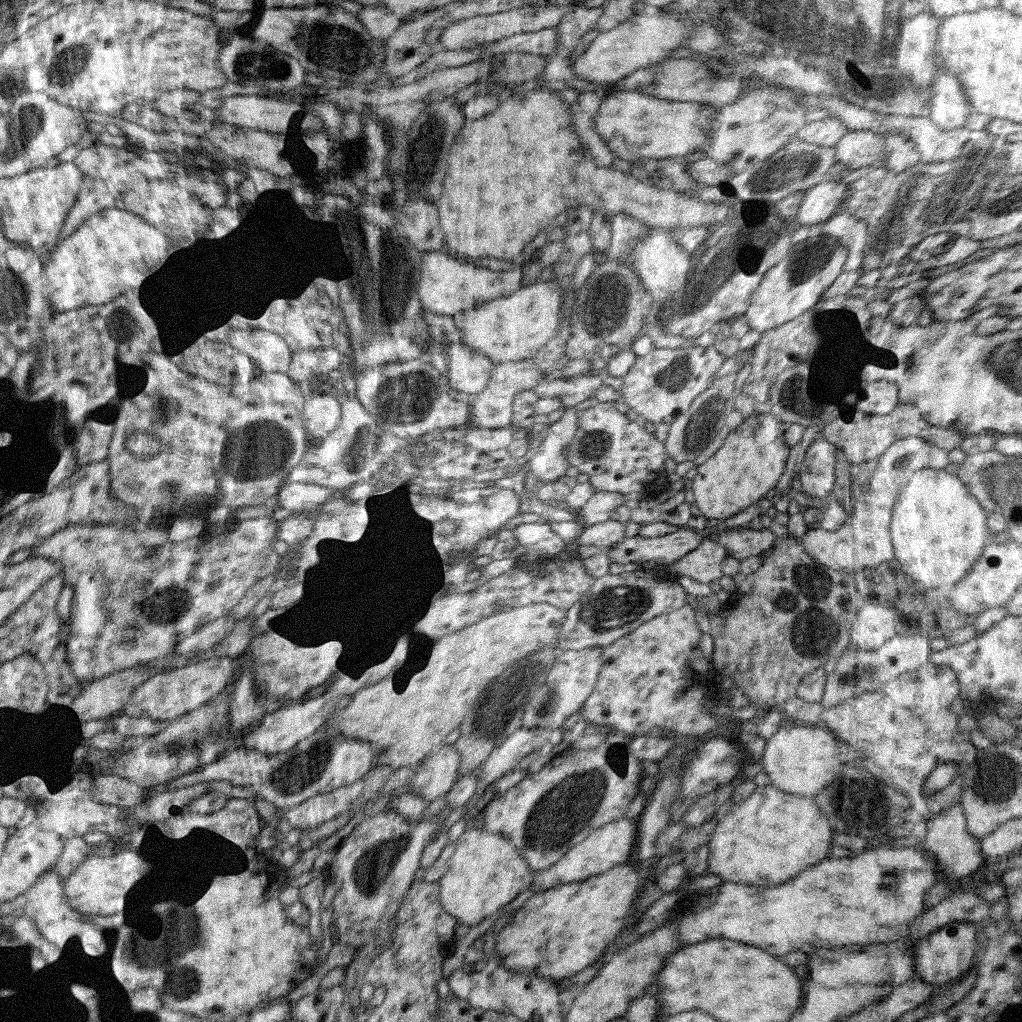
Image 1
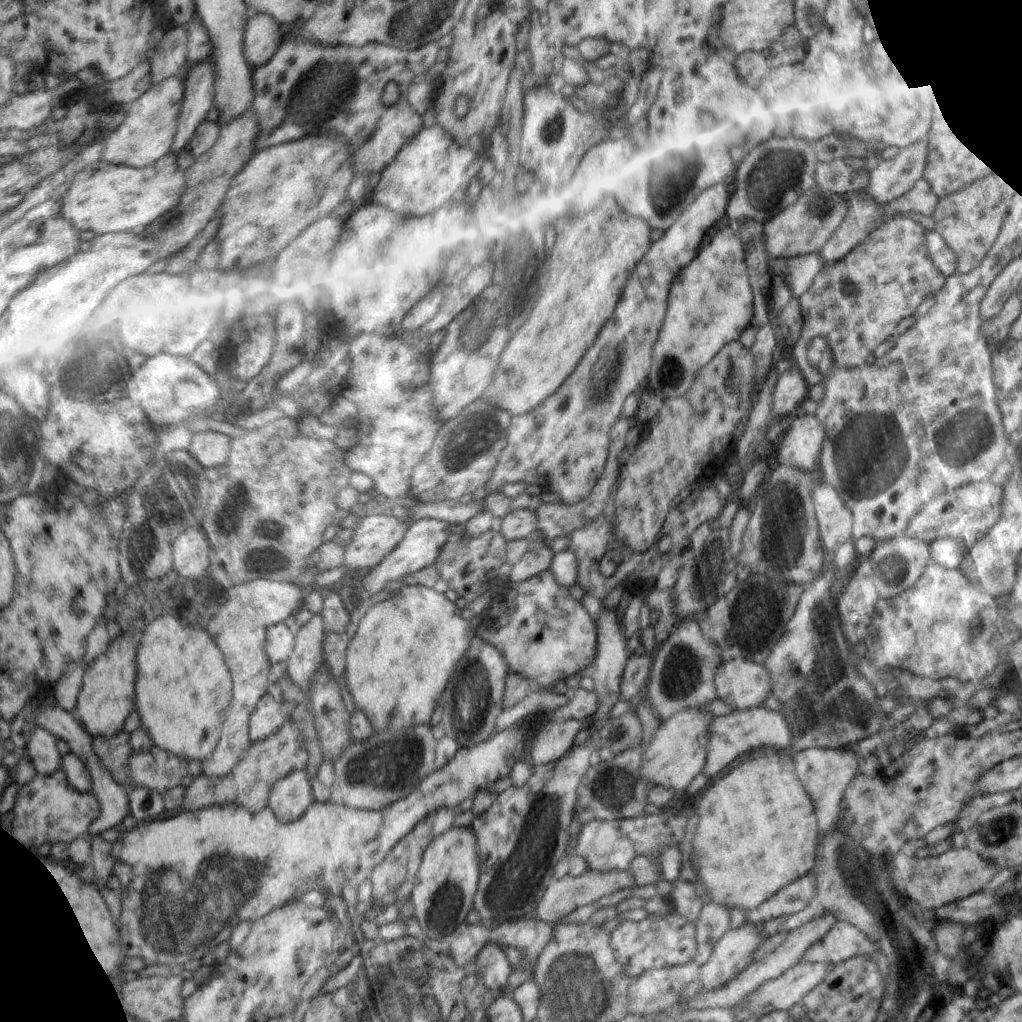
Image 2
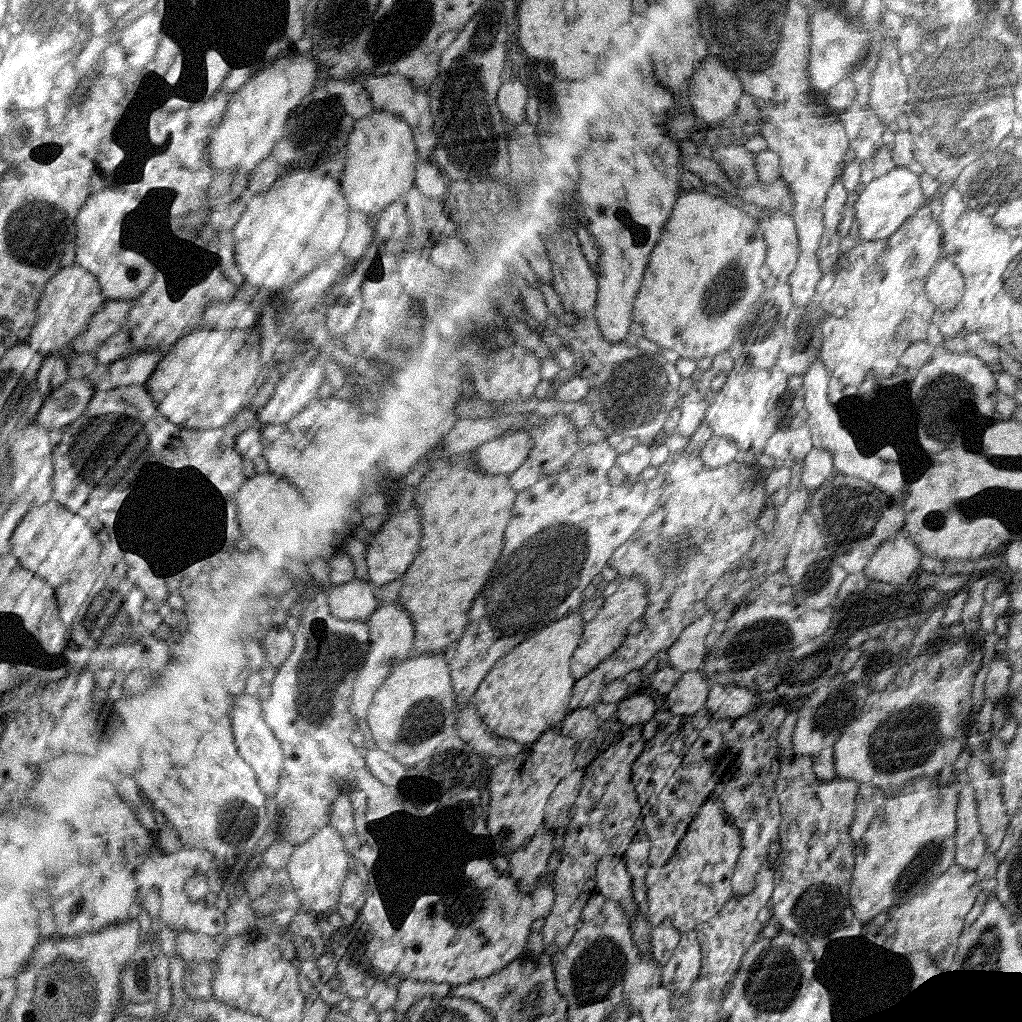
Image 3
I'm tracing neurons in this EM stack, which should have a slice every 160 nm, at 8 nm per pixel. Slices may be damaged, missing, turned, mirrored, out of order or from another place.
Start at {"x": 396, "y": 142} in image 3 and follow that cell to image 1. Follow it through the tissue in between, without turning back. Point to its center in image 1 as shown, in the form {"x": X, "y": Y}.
{"x": 799, "y": 760}

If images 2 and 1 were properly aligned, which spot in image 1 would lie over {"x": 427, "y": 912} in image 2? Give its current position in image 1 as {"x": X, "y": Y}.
{"x": 838, "y": 257}

